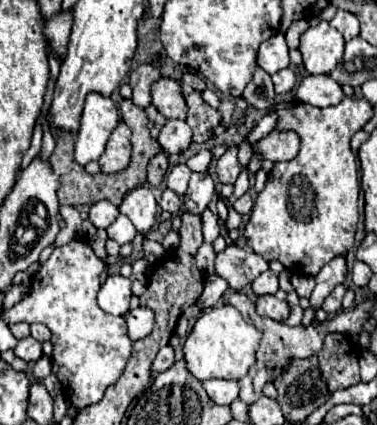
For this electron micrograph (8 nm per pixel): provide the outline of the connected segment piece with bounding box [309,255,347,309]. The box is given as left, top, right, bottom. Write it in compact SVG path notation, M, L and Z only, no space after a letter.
M339 255L337 259L331 259L321 271L319 275L315 277L317 285L315 285L315 291L311 295L311 307L319 307L323 303L323 299L333 291L335 285L343 283L345 281L345 275L347 275L347 263L345 263L345 257Z

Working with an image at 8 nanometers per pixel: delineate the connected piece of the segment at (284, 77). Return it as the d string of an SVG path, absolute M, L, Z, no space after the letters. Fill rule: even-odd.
M281 69L273 73L273 83L275 83L277 95L287 95L295 87L295 73L291 69Z

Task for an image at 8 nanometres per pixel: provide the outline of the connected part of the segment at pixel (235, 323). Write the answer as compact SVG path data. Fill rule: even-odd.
M213 307L205 309L201 317L195 321L185 345L185 363L189 373L193 373L201 383L207 379L235 379L247 375L249 367L255 363L255 351L261 341L261 331L257 331L253 325L249 325L241 313L231 307Z

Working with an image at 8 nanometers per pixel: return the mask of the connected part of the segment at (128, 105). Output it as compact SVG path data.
M123 101L121 103L121 119L131 125L131 131L133 131L133 137L131 137L131 145L133 145L133 153L131 153L131 163L125 171L119 171L117 175L105 175L105 173L99 173L99 175L89 175L85 171L85 167L81 167L75 159L73 159L73 135L65 133L63 129L57 129L53 127L53 137L57 141L57 147L53 151L53 165L55 165L55 171L59 173L61 177L61 187L59 187L59 203L61 205L73 205L73 207L81 207L81 205L93 205L97 201L109 201L113 205L121 205L123 197L127 191L135 189L135 187L141 187L147 183L147 175L145 175L145 169L147 169L147 163L151 157L155 157L159 151L161 151L161 145L151 139L151 133L149 133L149 119L147 119L147 113L139 107L133 105L133 101Z

